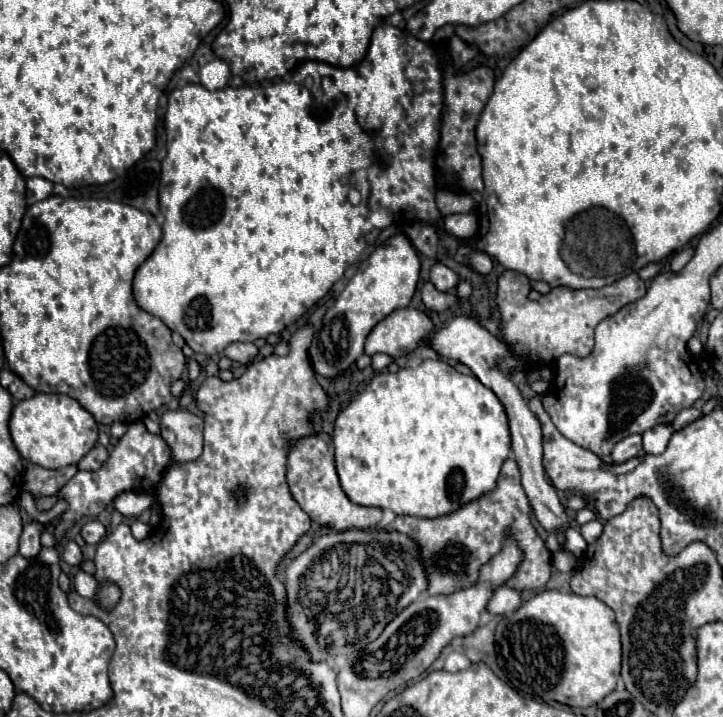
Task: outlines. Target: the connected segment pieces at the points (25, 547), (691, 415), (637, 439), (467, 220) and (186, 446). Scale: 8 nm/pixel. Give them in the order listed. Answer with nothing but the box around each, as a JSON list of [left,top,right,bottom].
[[20,520,46,558],[672,408,702,430],[612,434,642,462],[444,212,478,238],[160,410,204,466]]

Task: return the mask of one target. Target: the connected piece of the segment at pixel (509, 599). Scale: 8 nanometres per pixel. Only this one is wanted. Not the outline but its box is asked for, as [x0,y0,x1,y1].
[486,586,520,616]

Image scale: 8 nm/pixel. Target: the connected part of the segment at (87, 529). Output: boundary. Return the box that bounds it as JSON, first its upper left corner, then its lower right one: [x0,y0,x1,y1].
[82,520,106,544]

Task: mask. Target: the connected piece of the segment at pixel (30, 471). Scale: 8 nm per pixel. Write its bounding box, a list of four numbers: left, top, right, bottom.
[24,464,78,500]

